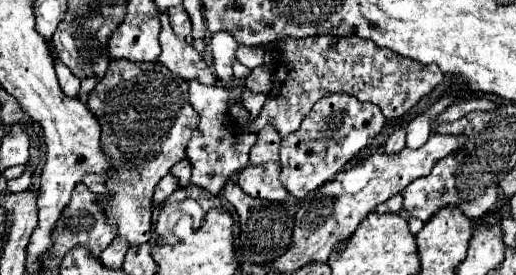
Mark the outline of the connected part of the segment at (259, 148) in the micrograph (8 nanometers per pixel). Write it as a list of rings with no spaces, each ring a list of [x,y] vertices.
[[[265,127],[257,135],[257,143],[251,149],[251,163],[263,165],[269,161],[279,161],[279,143],[281,137],[275,131],[275,127]]]

